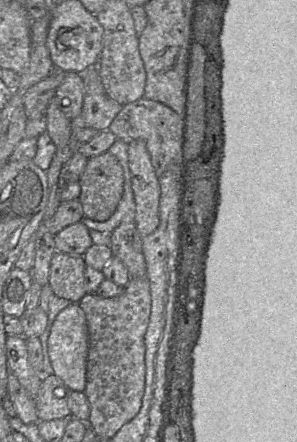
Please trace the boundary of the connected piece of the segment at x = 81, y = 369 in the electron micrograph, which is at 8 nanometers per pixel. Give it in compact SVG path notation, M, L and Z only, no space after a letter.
M70 303L55 318L48 336L48 352L53 374L60 378L71 391L84 392L88 356L88 330L84 311L79 303Z

